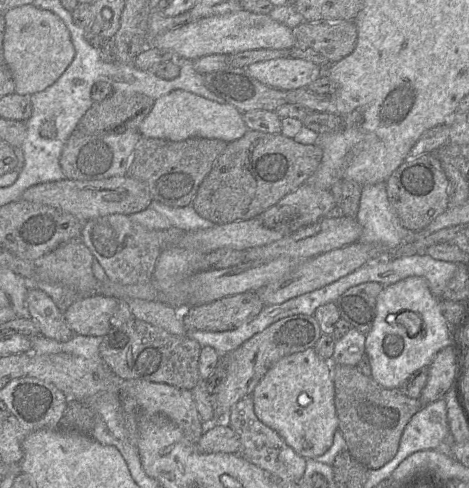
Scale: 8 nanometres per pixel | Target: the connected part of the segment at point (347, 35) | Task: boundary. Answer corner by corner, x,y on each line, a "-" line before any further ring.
303,21
293,29
298,45
306,45
321,55
330,64
350,55
357,42
357,28
354,21

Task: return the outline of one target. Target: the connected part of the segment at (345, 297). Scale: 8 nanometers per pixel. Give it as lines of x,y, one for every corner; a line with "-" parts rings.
366,282
347,289
334,302
340,318
366,335
373,326
377,297
383,287
376,282

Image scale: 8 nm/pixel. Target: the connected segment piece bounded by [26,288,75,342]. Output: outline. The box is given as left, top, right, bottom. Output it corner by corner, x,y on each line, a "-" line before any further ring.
28,288
26,306
29,319
38,327
42,336
66,342
75,334
63,318
62,309
58,308
45,292
37,288

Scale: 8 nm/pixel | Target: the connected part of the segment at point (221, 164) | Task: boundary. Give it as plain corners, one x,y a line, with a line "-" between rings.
247,130
238,140
227,143
191,205
198,215
215,225
256,218
308,182
321,160
322,149
317,144
301,144
282,133

